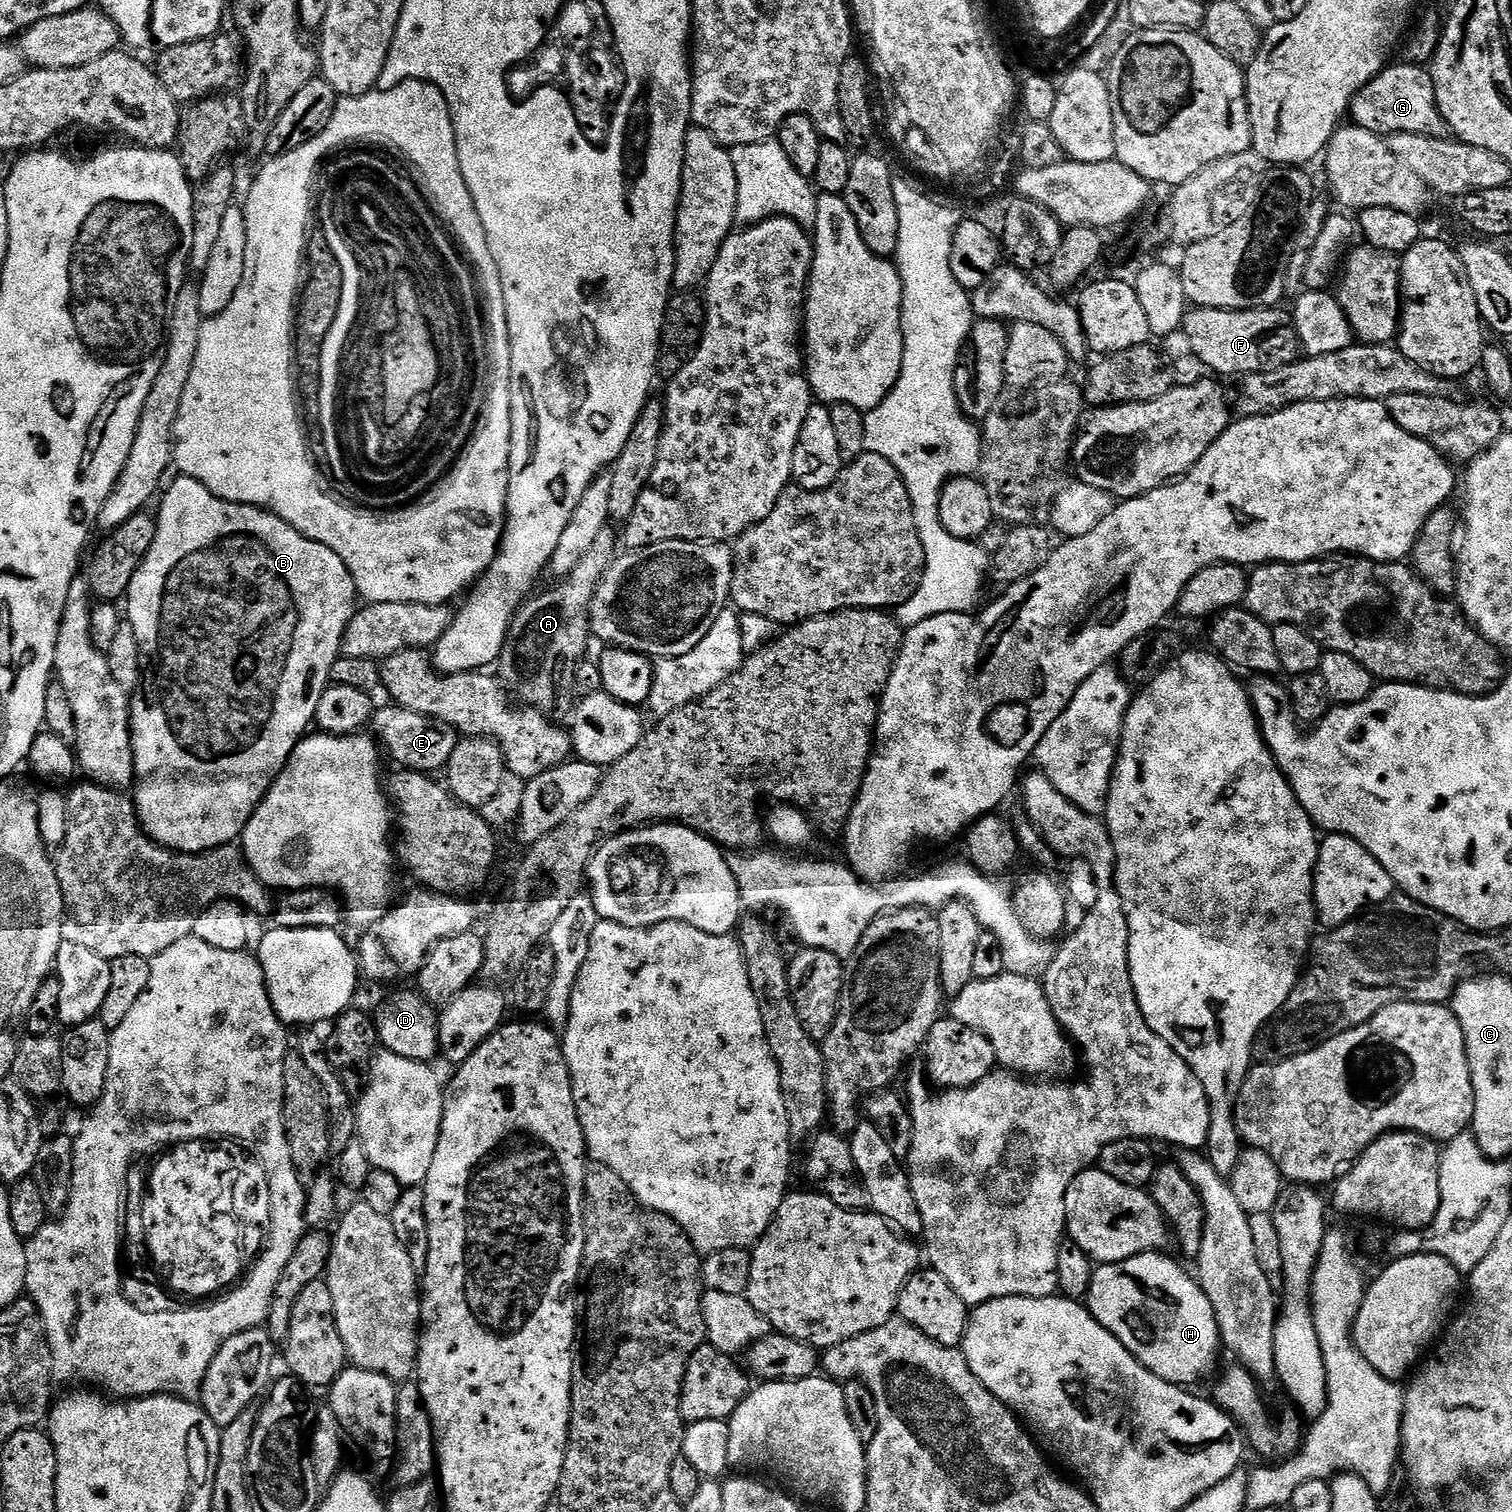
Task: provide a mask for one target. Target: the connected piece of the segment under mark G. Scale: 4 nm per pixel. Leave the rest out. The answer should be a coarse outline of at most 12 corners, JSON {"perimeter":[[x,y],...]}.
{"perimeter":[[1386,66],[1358,90],[1351,123],[1447,137],[1431,71]]}

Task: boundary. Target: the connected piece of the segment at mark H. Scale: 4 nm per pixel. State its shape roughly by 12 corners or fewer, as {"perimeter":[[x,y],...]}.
{"perimeter":[[1170,1257],[1092,1273],[1086,1307],[1171,1384],[1222,1352],[1210,1298]]}

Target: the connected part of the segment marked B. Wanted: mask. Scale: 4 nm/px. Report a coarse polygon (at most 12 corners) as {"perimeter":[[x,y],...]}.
{"perimeter":[[177,475],[126,593],[149,840],[243,837],[358,610]]}

